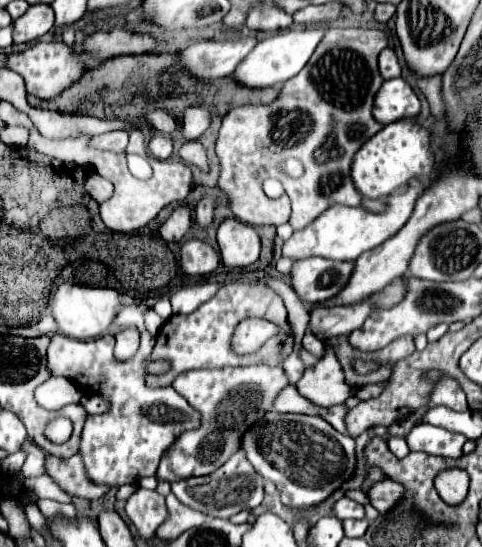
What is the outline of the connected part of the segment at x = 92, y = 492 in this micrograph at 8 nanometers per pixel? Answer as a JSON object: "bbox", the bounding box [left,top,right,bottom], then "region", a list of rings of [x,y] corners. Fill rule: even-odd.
{"bbox":[45,453,107,500],"region":[[[79,453],[74,454],[69,462],[61,462],[55,456],[45,456],[45,474],[51,476],[69,496],[97,500],[107,492],[107,486],[93,486],[91,482],[87,482]]]}

